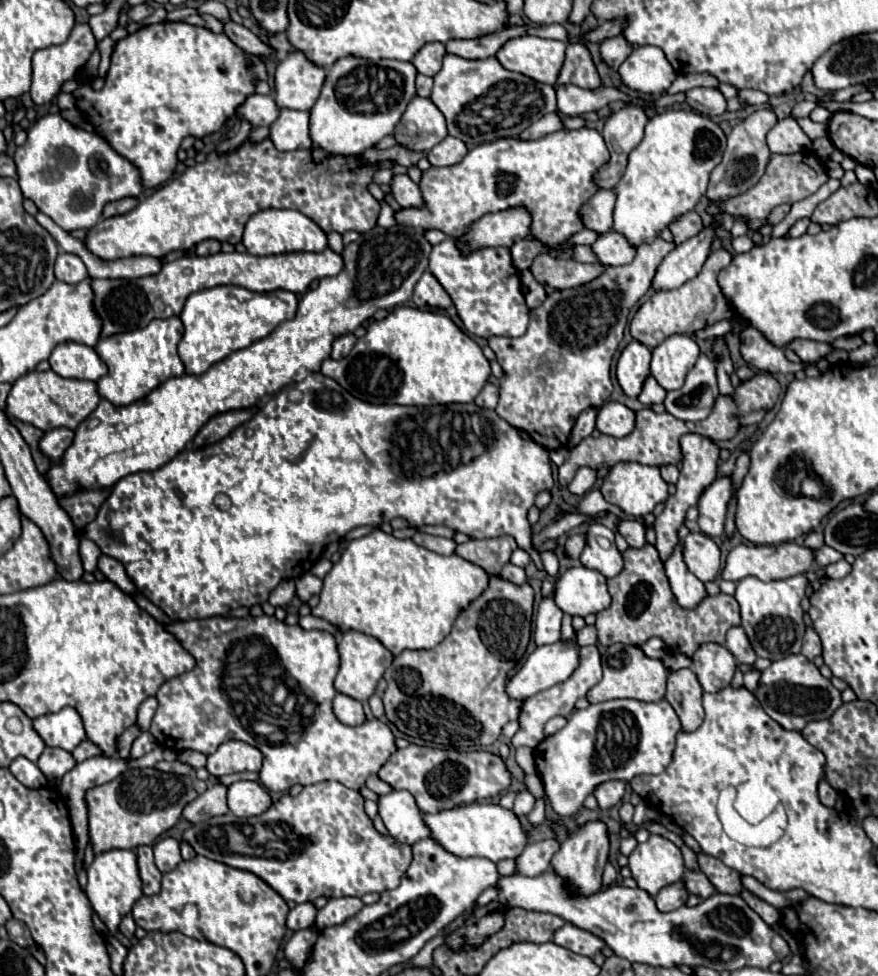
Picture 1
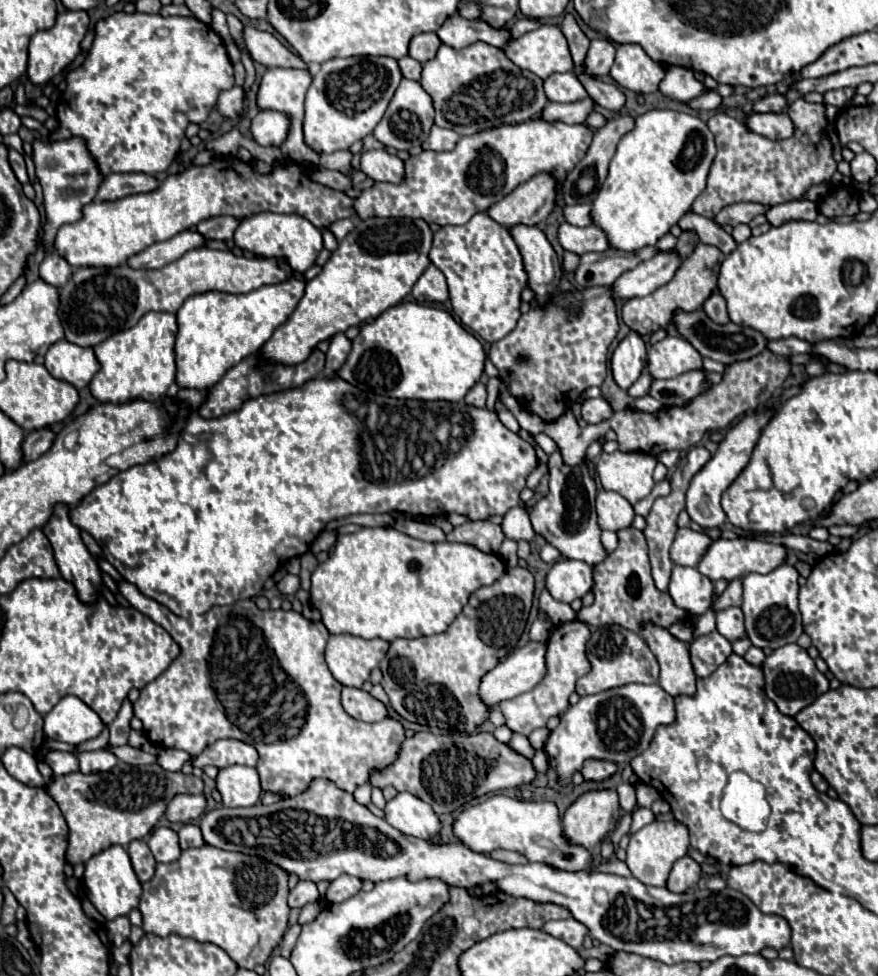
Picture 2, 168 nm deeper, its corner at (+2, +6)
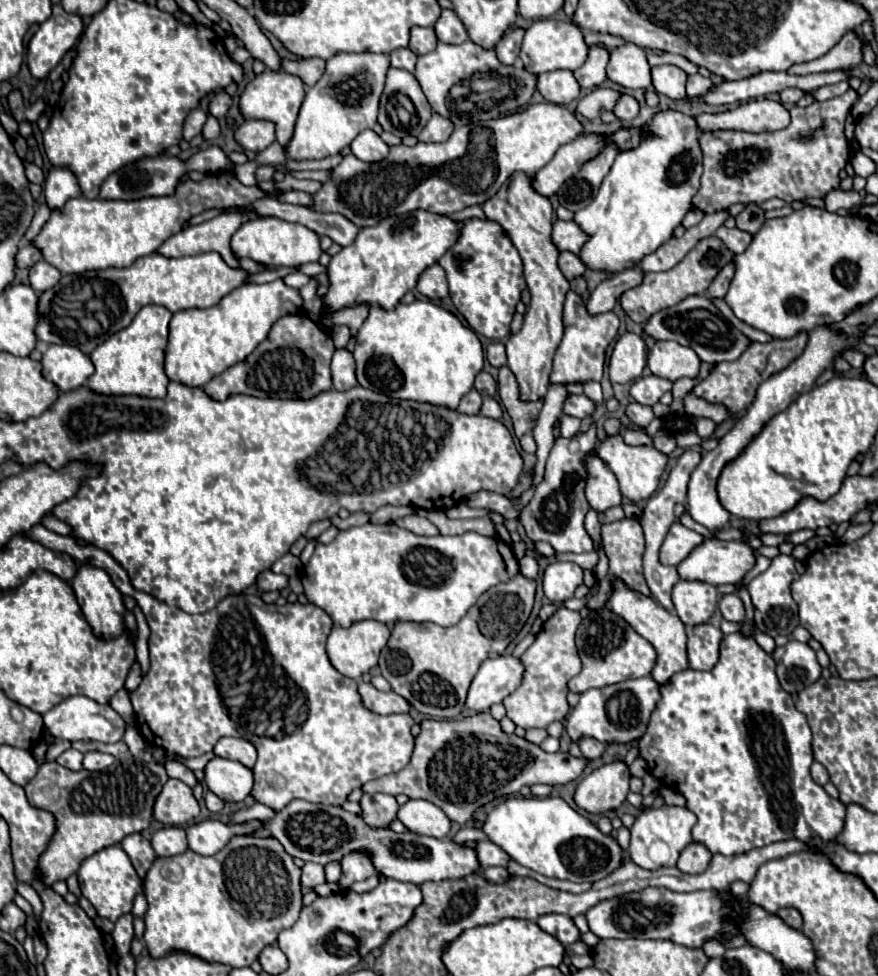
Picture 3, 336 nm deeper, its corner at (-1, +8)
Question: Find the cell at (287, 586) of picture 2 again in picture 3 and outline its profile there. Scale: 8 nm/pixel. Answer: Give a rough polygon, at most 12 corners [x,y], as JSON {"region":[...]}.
{"region":[[272,570],[262,572],[258,588],[284,590],[288,588],[286,574],[274,574]]}

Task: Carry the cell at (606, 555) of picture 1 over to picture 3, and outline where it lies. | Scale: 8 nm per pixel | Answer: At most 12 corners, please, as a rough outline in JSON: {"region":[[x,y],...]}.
{"region":[[596,430],[558,438],[520,512],[528,538],[594,550],[584,526]]}

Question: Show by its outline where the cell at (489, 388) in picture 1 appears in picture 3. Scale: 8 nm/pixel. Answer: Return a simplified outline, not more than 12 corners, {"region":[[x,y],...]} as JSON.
{"region":[[476,388],[460,400],[458,410],[478,414],[482,396]]}

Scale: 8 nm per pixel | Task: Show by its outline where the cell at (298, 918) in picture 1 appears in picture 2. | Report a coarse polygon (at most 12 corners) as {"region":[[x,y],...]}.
{"region":[[299,880],[289,894],[291,908],[319,900],[313,882]]}

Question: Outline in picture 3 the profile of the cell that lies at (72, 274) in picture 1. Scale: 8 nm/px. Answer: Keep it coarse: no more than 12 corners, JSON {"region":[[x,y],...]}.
{"region":[[38,260],[30,268],[30,286],[42,294],[56,286],[60,270]]}

